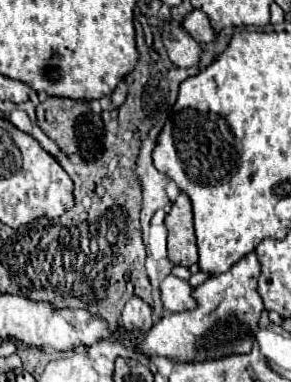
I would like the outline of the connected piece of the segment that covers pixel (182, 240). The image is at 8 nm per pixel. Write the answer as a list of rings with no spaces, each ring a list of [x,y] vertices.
[[[181,193],[173,201],[171,211],[165,217],[165,227],[169,231],[167,235],[169,261],[183,267],[191,267],[193,263],[197,263],[199,255],[197,255],[197,243],[195,243],[195,233],[193,233],[191,201],[185,193]]]

